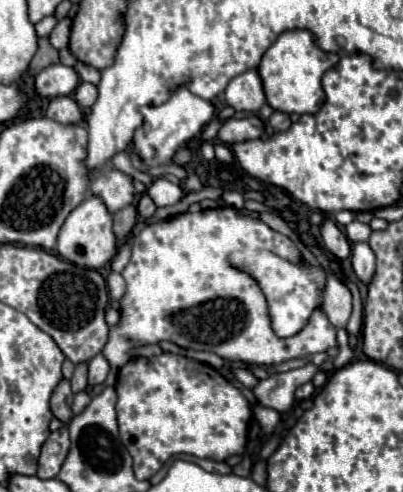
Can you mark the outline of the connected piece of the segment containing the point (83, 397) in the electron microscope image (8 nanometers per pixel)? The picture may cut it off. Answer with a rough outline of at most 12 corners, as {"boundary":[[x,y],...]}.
{"boundary":[[78,392],[72,401],[74,416],[90,404],[88,392]]}

